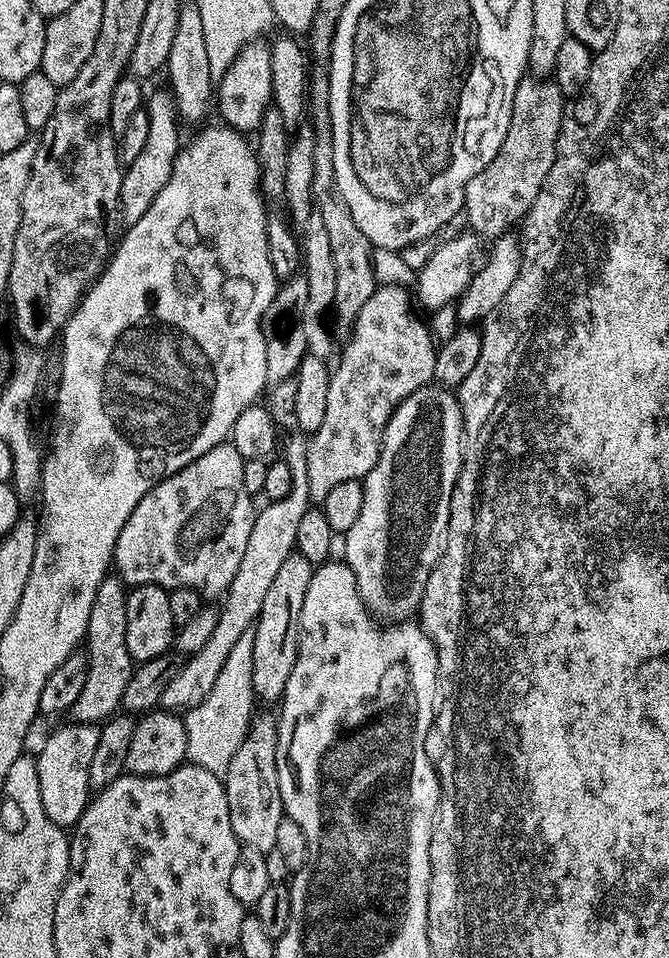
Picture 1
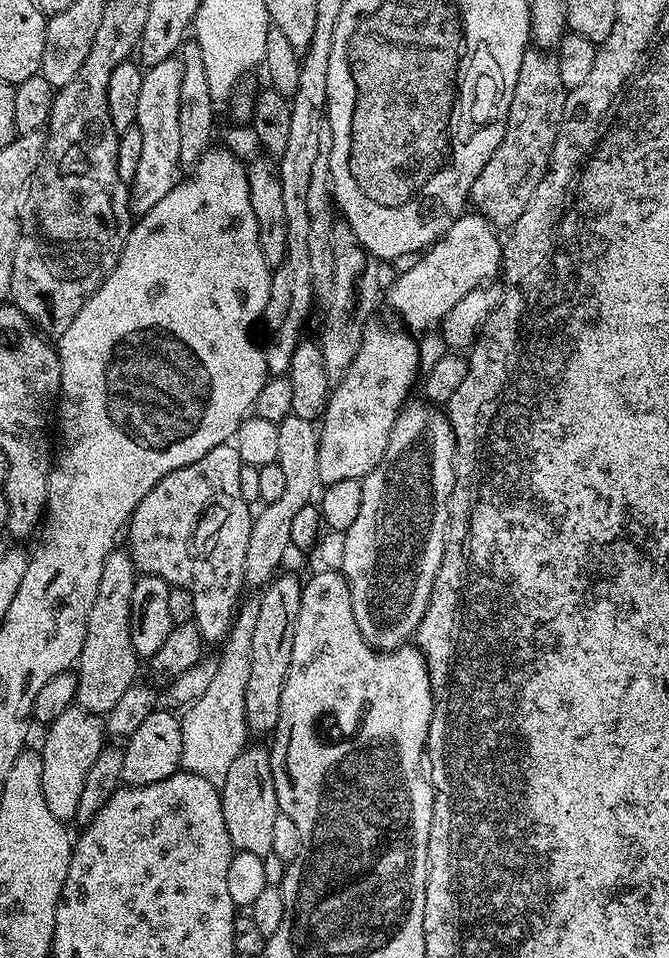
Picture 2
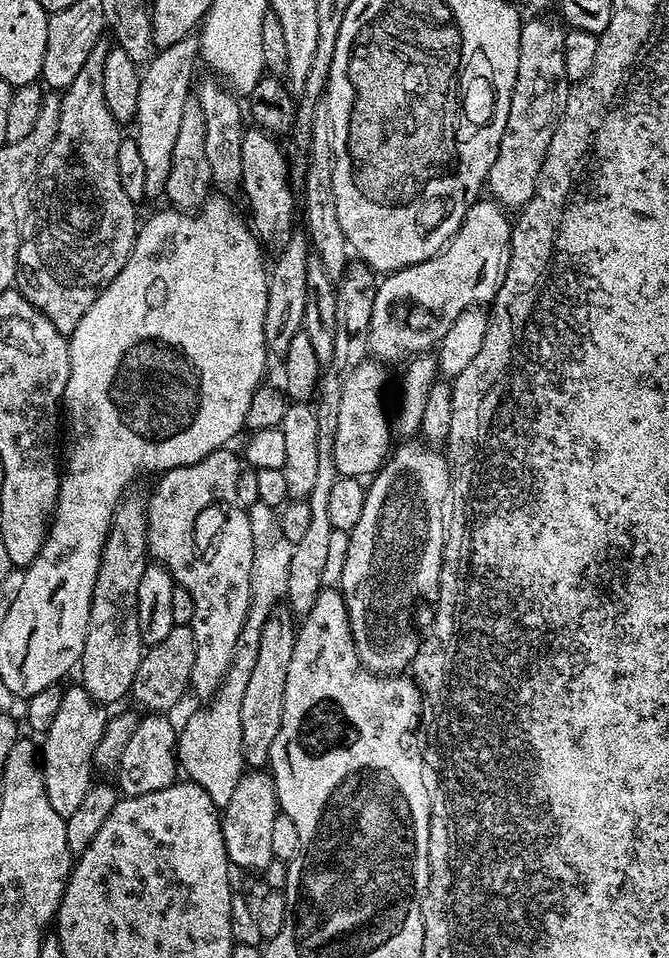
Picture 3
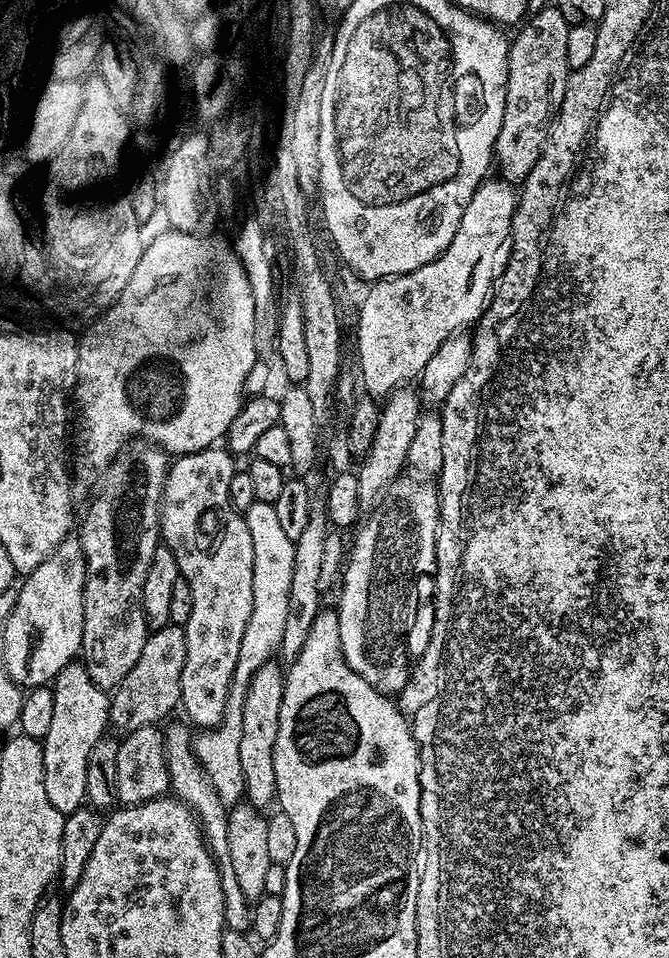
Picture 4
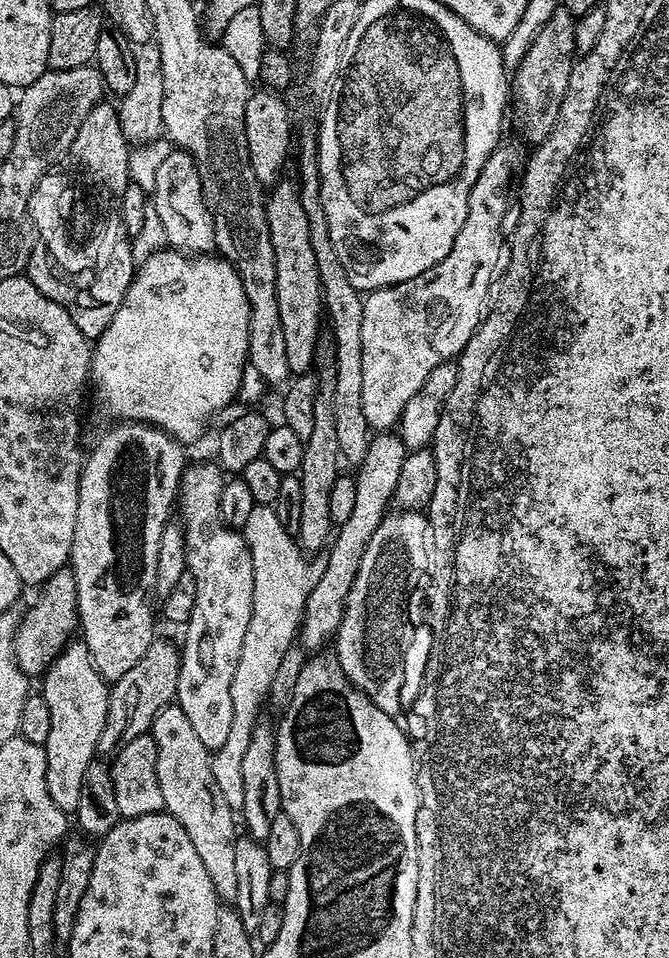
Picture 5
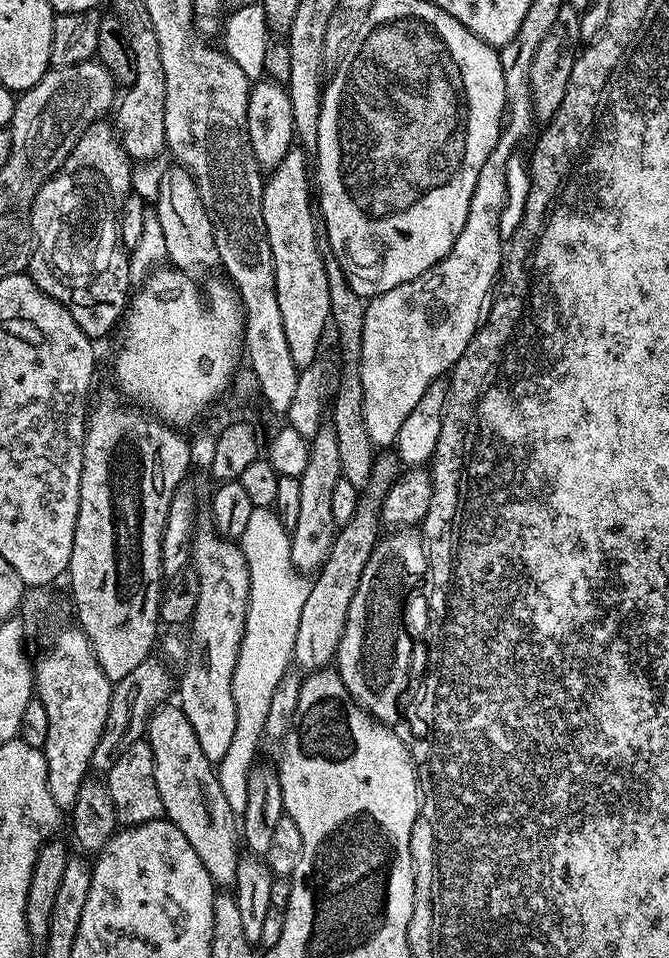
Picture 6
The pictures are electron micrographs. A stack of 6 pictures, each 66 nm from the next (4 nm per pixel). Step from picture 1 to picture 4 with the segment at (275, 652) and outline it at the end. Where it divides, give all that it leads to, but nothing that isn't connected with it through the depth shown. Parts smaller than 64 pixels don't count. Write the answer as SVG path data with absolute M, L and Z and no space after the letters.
M269 662L260 667L251 679L246 699L243 702L242 743L238 755L242 762L244 794L247 803L261 810L271 809L276 800L274 742L278 742L278 718L282 710L284 677L283 669L275 663Z

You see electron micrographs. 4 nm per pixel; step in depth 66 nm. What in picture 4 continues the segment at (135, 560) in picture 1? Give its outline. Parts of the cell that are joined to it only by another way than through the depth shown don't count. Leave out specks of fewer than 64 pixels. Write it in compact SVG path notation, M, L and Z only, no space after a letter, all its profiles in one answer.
M224 446L177 456L171 461L160 503L163 547L174 554L180 578L190 586L190 594L194 594L194 622L184 628L186 662L182 667L179 707L200 730L217 728L222 722L234 666L238 666L242 634L246 634L246 622L250 622L250 610L254 606L254 542L250 542L250 530L246 530L243 515L230 502L230 478L234 478L237 470L237 461Z

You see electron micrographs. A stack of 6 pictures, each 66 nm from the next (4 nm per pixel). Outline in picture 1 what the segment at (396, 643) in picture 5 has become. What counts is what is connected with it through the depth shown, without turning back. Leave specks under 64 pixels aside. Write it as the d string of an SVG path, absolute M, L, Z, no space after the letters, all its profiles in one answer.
M443 386L419 388L414 390L414 394L407 396L393 410L392 417L388 419L388 425L384 431L378 462L374 466L374 470L370 470L370 474L365 476L362 481L364 486L362 510L354 521L354 526L350 526L350 530L344 533L346 538L346 556L343 563L348 564L350 570L356 575L358 594L362 598L364 609L377 621L399 622L417 615L422 602L422 594L426 590L426 582L430 578L430 574L436 569L437 562L440 561L440 554L448 531L448 507L452 501L452 491L456 485L456 479L460 476L460 463L462 461L464 461L464 419L462 418L459 399L449 389Z

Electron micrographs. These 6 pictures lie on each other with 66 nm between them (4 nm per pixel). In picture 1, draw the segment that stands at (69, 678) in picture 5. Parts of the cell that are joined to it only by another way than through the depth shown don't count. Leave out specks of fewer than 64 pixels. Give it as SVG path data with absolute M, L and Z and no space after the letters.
M67 722L48 736L36 756L38 786L42 790L42 810L59 828L71 830L86 810L90 799L90 762L98 746L100 728L95 724Z

